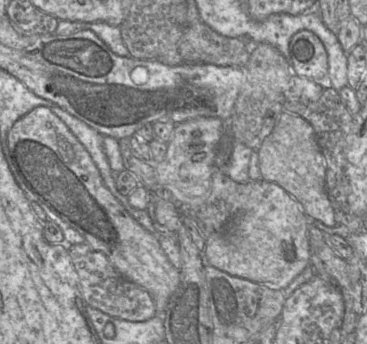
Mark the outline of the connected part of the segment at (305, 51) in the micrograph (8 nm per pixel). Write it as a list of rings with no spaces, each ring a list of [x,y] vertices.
[[[309,30],[295,33],[289,43],[289,61],[295,75],[320,80],[328,74],[328,55],[320,38]]]

